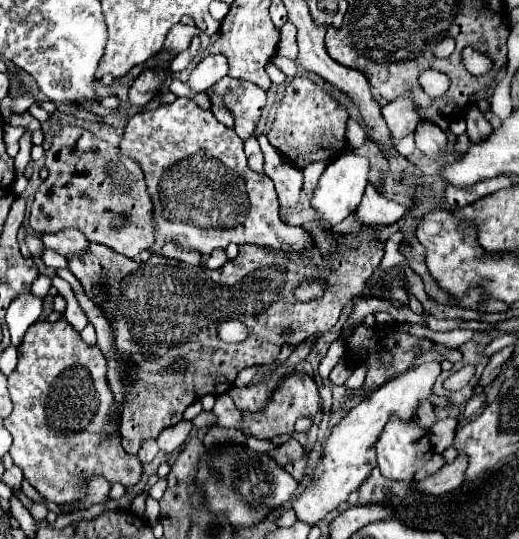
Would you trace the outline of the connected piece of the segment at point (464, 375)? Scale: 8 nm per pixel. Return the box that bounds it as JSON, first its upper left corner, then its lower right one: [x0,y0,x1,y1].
[444,365,476,391]

